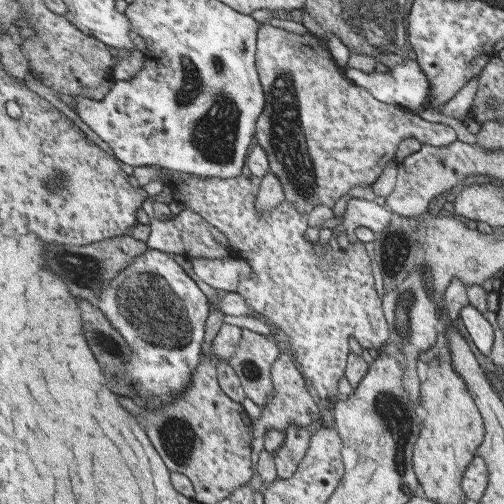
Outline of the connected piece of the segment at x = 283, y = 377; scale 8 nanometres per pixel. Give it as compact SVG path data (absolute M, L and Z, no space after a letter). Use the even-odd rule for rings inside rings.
M280 353L271 365L270 377L274 388L273 396L266 402L265 406L260 407L261 415L253 421L253 424L250 424L250 427L253 428L253 438L251 438L250 442L251 470L256 466L259 452L264 448L263 433L265 429L279 429L281 431L285 430L288 424L296 424L300 427L314 427L320 420L319 408L307 388L305 388L305 379L298 371L292 354Z

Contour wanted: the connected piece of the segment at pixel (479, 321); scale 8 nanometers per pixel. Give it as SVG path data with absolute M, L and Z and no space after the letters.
M466 304L459 313L467 334L473 340L473 344L485 356L490 355L491 345L493 345L494 330L489 321L471 305Z

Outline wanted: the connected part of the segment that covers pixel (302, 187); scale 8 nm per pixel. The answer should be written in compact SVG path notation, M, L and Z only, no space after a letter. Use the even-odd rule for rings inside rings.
M266 23L257 29L257 50L254 66L265 94L265 106L256 125L257 144L265 152L268 170L281 183L284 200L291 203L297 212L307 214L315 206L332 208L335 202L346 195L351 186L373 184L387 162L395 156L395 148L403 138L415 138L421 144L441 147L456 140L453 128L445 124L425 122L411 111L385 104L373 98L365 90L345 80L339 68L329 58L329 52L311 38L310 34L293 34Z

